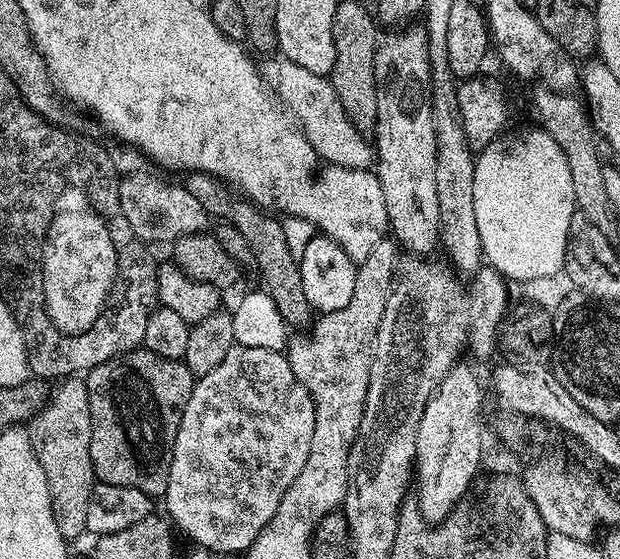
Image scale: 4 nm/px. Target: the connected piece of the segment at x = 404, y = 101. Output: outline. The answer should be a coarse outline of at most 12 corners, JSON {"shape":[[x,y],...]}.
{"shape":[[427,32],[375,47],[387,225],[410,255],[441,242]]}

